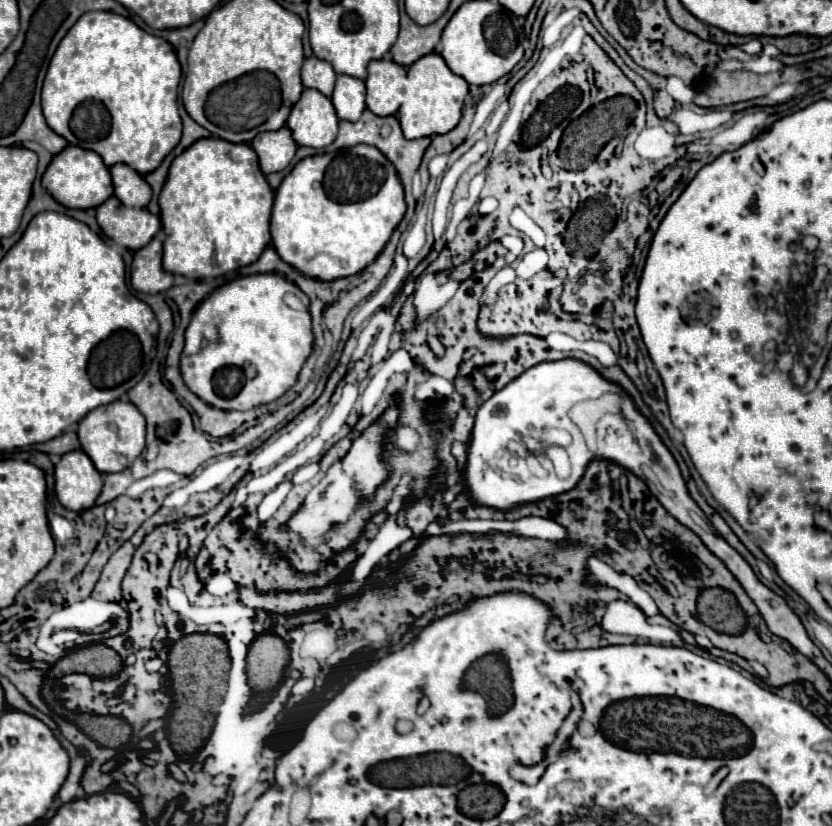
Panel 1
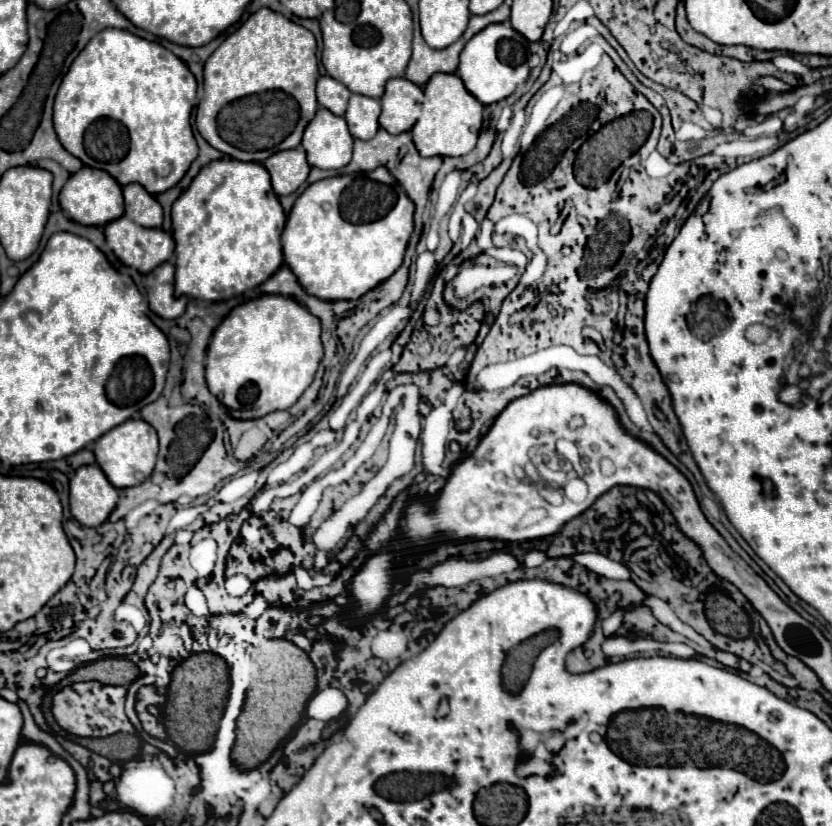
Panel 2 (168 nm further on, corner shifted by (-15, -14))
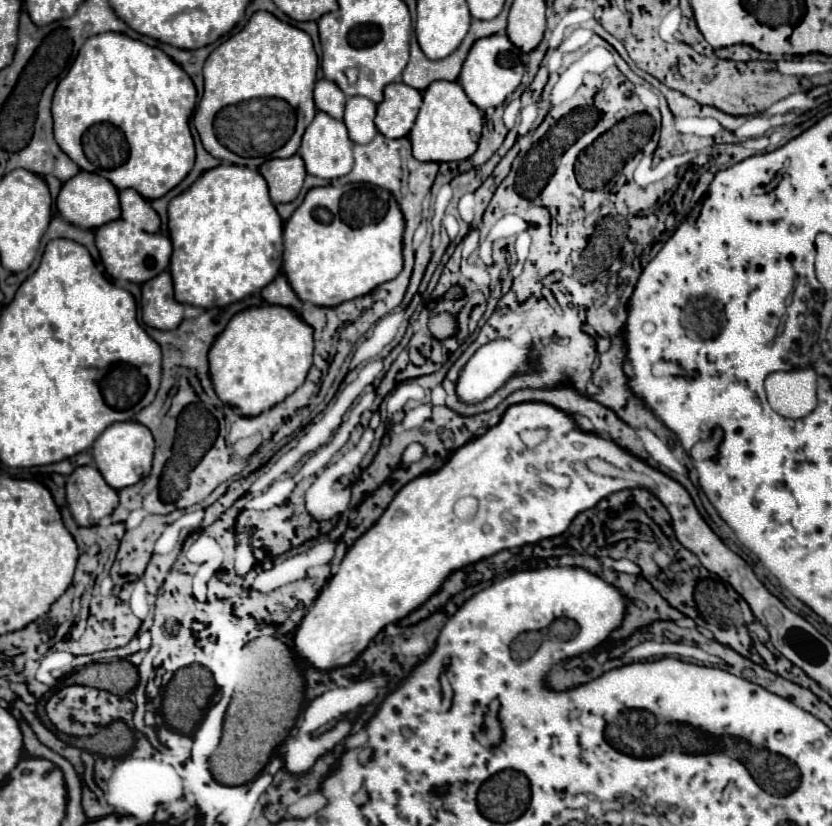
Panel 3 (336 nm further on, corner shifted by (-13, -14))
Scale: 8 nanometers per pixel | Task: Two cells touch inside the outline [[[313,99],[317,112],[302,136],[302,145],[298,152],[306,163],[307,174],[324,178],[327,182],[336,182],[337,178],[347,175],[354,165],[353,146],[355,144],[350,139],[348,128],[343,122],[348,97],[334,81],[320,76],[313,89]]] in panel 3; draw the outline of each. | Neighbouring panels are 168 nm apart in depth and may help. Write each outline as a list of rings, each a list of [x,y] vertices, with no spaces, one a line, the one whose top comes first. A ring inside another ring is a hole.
[[[318,77],[313,89],[313,99],[316,110],[327,113],[333,119],[343,120],[348,97],[334,81]]]
[[[317,110],[314,120],[308,125],[299,154],[306,163],[306,172],[326,179],[327,182],[336,182],[337,178],[347,175],[354,165],[353,146],[354,142],[348,135],[348,128],[343,120],[333,119],[327,113]]]

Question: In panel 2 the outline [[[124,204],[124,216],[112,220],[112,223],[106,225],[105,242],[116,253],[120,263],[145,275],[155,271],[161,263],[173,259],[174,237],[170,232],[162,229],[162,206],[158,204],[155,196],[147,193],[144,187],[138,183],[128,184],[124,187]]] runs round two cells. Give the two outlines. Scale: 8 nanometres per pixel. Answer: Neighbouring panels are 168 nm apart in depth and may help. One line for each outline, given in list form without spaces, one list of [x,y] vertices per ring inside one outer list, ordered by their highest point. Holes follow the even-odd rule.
[[[138,183],[124,187],[124,216],[141,227],[158,229],[162,225],[162,206]]]
[[[123,216],[108,223],[104,235],[106,235],[105,242],[116,253],[120,263],[143,275],[155,271],[161,263],[166,263],[174,257],[174,237],[170,232],[164,231],[162,225],[158,229],[141,227],[139,223],[133,223],[128,217]]]

